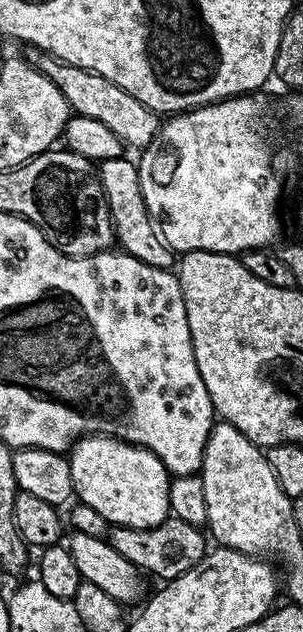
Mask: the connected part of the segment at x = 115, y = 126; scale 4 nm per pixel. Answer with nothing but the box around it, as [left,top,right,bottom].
[25,48,161,148]

